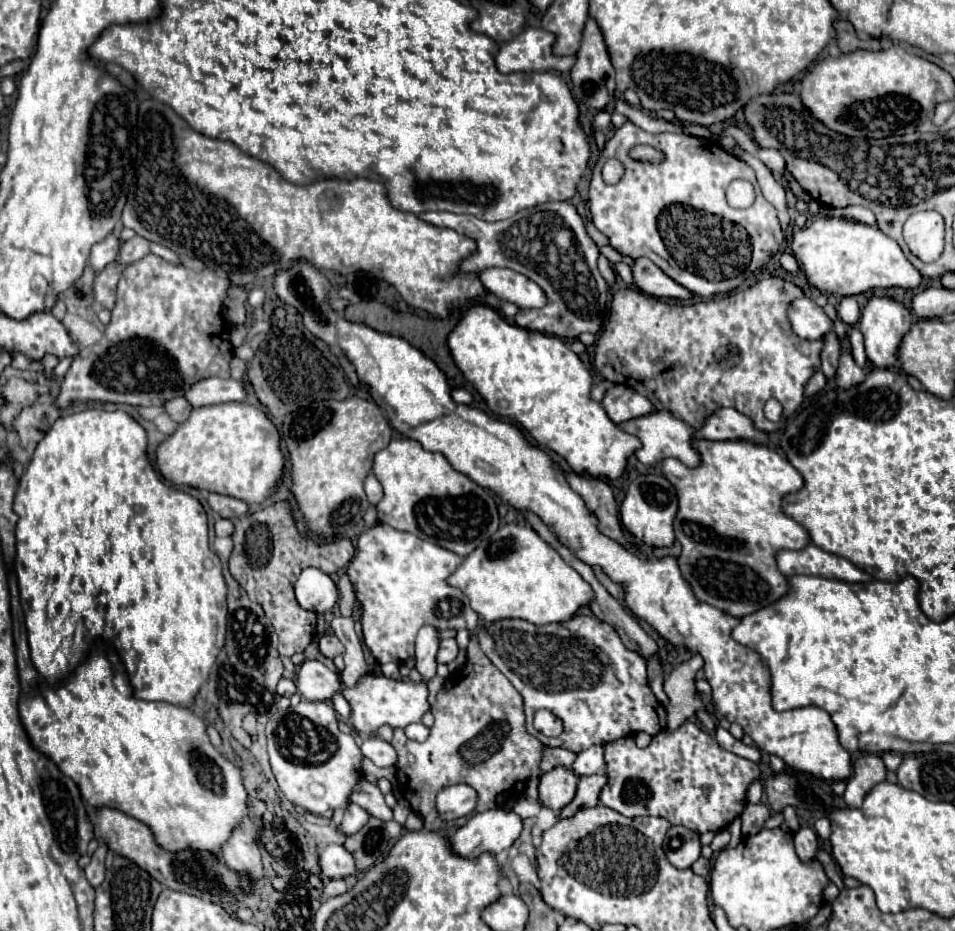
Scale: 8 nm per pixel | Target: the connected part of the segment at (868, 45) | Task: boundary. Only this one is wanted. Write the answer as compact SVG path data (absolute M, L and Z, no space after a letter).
M845 18L835 22L835 30L839 34L837 40L839 40L839 48L843 54L849 54L853 50L875 50L875 52L881 50L879 40L859 40L853 26Z

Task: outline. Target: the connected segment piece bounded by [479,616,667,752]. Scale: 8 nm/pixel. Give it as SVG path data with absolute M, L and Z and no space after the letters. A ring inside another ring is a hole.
M579 616L577 620L579 620L579 622L569 620L569 622L545 624L545 626L535 626L535 624L525 622L525 620L499 620L499 622L493 622L493 624L485 626L485 628L481 628L481 632L479 632L479 642L481 642L481 648L483 648L483 652L487 654L487 658L493 662L493 666L495 666L503 676L509 678L509 682L517 688L517 692L519 692L519 694L523 696L523 700L525 700L527 732L533 734L535 738L539 738L545 746L557 746L557 748L567 748L567 750L573 750L573 752L581 752L581 750L587 750L589 746L595 746L595 744L603 746L603 744L609 744L609 742L613 742L613 740L617 740L617 738L633 736L635 732L647 732L647 734L655 736L657 732L665 730L665 728L667 728L667 712L665 712L665 708L659 710L659 702L657 702L657 710L649 710L649 708L641 708L637 700L629 698L629 650L621 644L621 638L617 636L617 632L615 632L613 628L609 628L609 626L601 626L603 622L597 620L597 618L593 618L593 616ZM537 710L549 710L549 712L557 714L559 720L563 720L563 726L565 726L565 728L563 728L563 734L559 734L559 736L555 736L555 738L549 738L549 736L543 736L541 732L537 732L537 730L533 728L533 716L535 716Z

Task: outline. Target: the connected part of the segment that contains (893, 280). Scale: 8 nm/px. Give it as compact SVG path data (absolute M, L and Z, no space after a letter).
M819 216L811 226L793 234L793 256L799 260L811 286L835 296L855 296L877 288L919 288L921 274L905 258L899 244L877 226L867 226L847 218Z

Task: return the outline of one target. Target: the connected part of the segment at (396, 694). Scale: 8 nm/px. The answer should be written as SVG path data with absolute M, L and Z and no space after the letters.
M365 674L355 688L343 688L341 692L345 700L351 704L353 714L349 718L349 724L361 734L361 736L375 736L381 726L391 728L405 728L413 722L421 722L423 714L429 710L429 690L425 684L413 684L413 682L401 682L391 680L385 676Z

